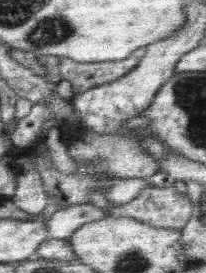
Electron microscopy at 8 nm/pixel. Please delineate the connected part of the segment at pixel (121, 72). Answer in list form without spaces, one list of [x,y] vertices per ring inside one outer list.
[[[145,47],[137,48],[123,60],[105,62],[75,62],[67,57],[59,57],[58,74],[61,80],[71,83],[77,95],[126,76],[141,62],[145,51]]]

